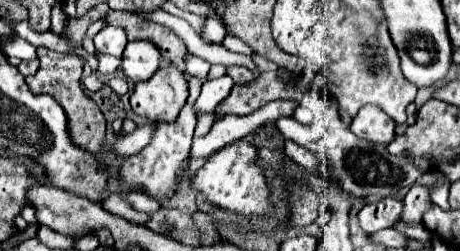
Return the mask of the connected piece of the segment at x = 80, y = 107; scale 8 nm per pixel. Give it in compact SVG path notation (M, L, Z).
M38 49L38 59L40 59L40 69L36 75L26 77L28 87L34 93L48 93L52 95L66 111L68 115L68 125L70 125L70 135L72 139L82 145L84 149L90 149L92 153L102 151L104 141L106 141L106 119L98 105L84 93L80 85L80 75L82 75L82 61L72 55L56 53L50 49Z

